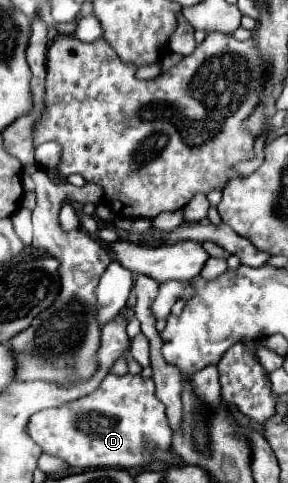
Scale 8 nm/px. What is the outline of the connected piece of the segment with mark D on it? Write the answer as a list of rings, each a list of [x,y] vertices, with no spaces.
[[[107,375],[99,389],[87,397],[61,407],[35,413],[29,419],[27,433],[43,453],[63,459],[71,467],[139,467],[151,461],[147,445],[159,449],[171,447],[173,431],[167,427],[165,405],[155,397],[153,379],[141,375]]]

